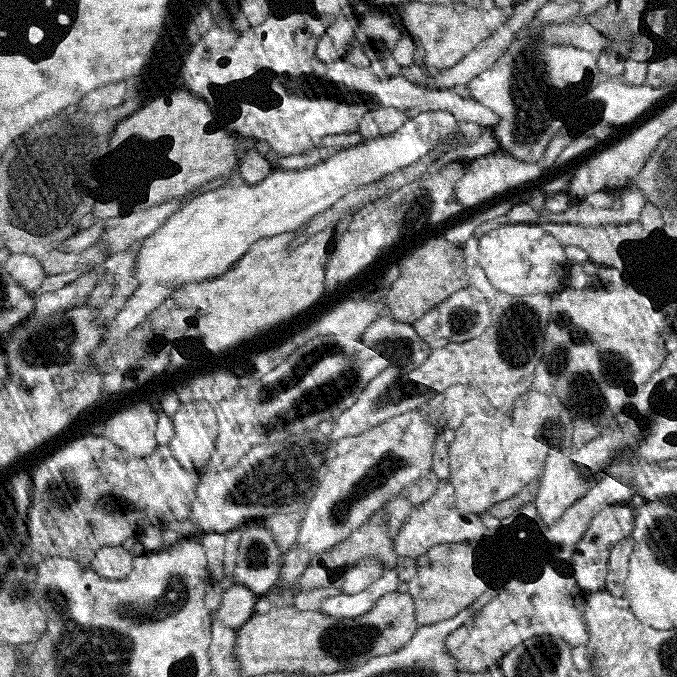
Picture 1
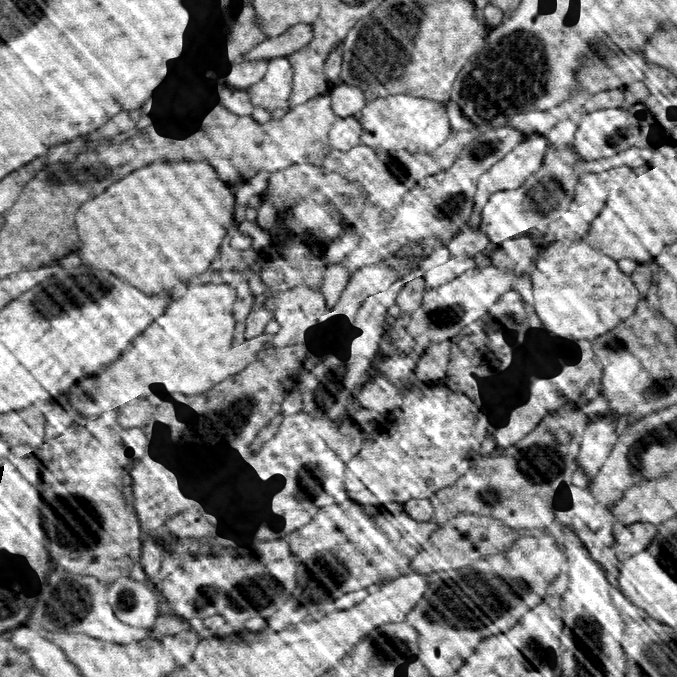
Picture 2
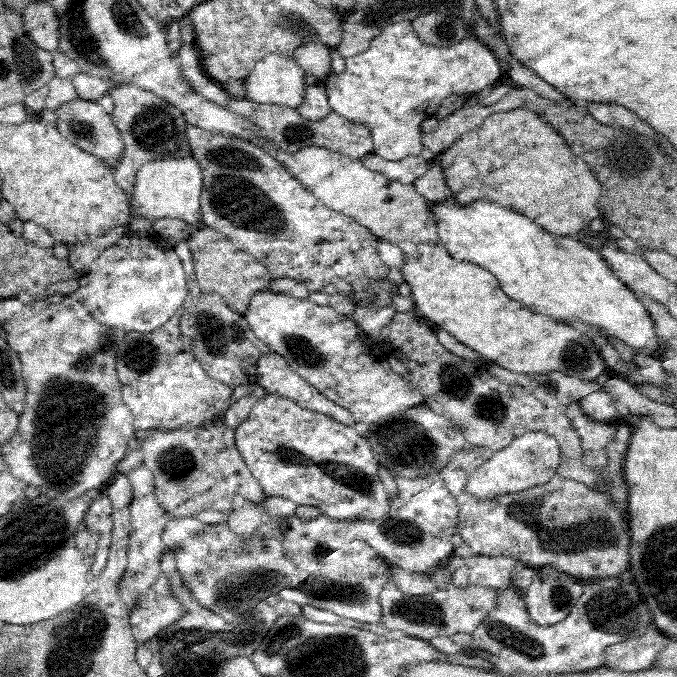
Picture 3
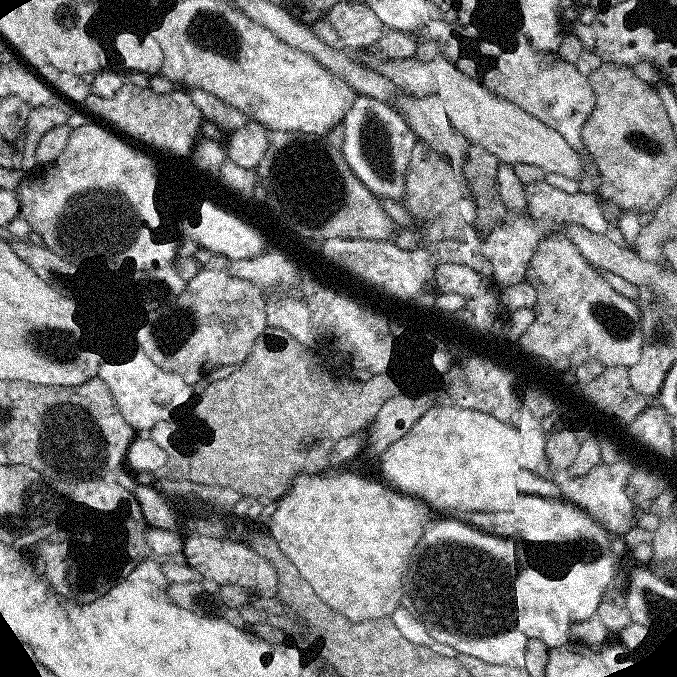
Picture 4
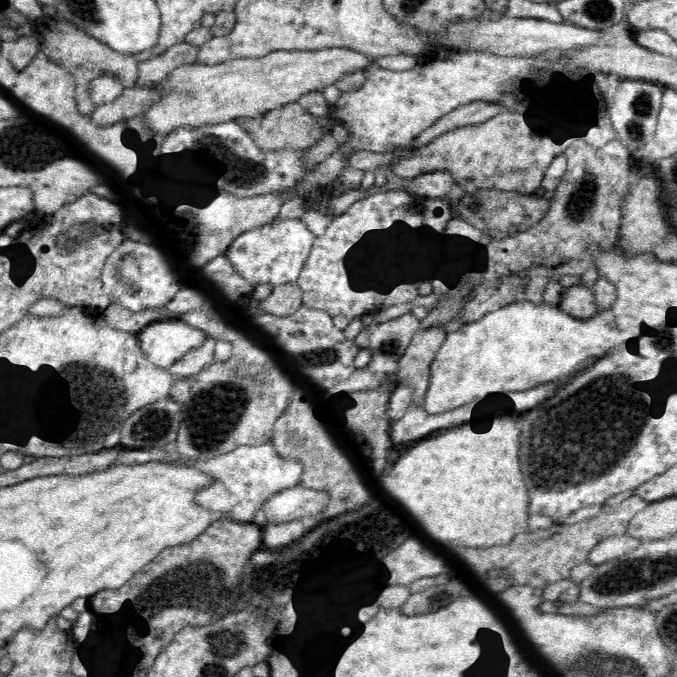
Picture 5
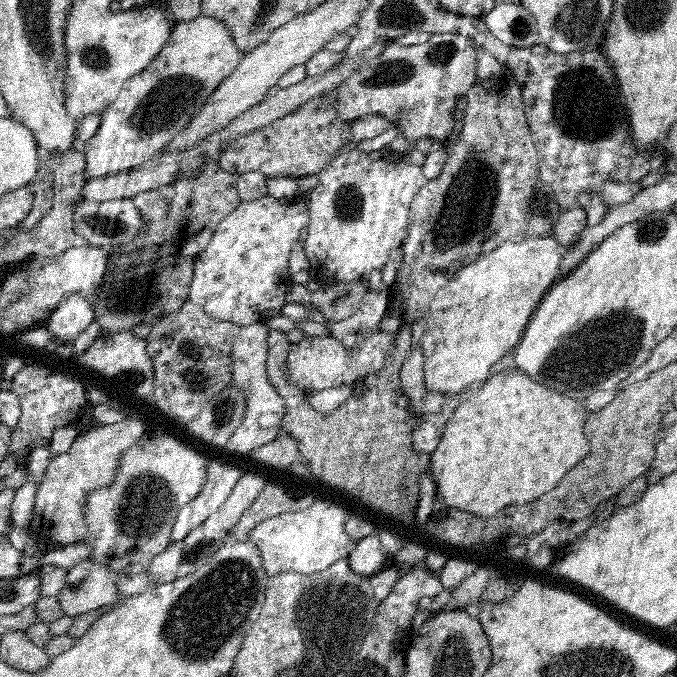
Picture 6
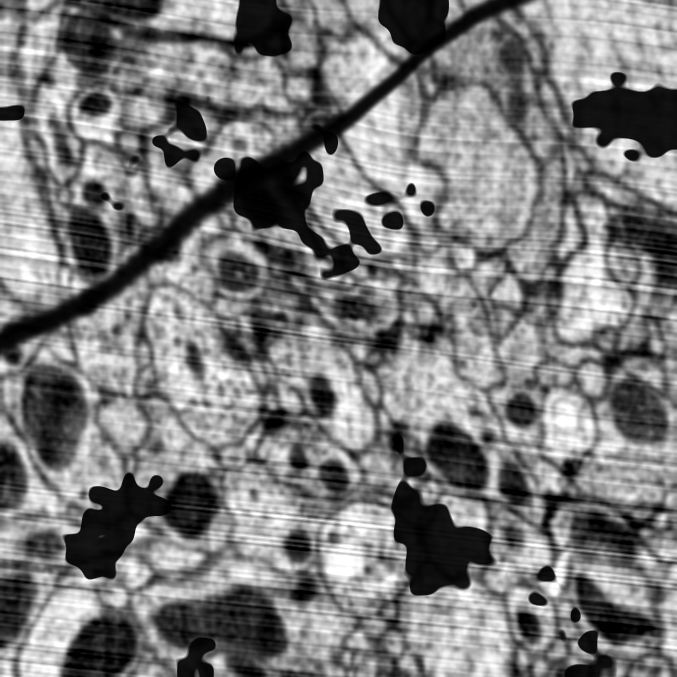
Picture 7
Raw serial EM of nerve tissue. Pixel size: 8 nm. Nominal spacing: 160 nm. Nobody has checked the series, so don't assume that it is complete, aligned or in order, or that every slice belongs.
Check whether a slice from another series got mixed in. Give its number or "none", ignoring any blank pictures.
none

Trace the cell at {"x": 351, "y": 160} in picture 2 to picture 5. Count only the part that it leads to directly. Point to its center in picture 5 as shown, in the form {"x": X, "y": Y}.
{"x": 238, "y": 401}

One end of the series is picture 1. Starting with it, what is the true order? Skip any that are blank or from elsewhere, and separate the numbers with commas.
1, 3, 7, 2, 6, 4, 5

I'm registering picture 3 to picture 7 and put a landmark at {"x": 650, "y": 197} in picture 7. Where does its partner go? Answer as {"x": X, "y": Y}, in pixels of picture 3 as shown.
{"x": 494, "y": 12}

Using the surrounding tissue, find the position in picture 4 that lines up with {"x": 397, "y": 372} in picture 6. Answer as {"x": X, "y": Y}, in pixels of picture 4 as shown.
{"x": 373, "y": 404}

